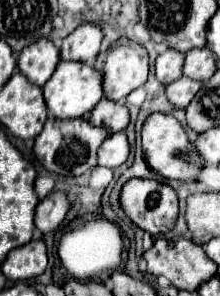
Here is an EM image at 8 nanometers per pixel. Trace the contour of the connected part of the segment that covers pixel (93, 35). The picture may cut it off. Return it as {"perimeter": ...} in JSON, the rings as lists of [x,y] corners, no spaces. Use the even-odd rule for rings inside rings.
{"perimeter":[[[81,24],[61,44],[61,60],[77,60],[91,64],[99,52],[103,32],[99,26]]]}

